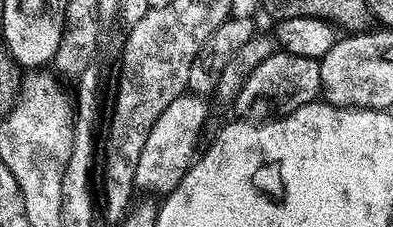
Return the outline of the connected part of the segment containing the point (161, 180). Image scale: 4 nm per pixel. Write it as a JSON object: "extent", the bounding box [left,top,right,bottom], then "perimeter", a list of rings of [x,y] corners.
{"extent":[136,91,208,195],"perimeter":[[[185,91],[150,127],[150,135],[146,135],[146,143],[142,146],[142,155],[138,158],[136,185],[154,195],[167,195],[182,183],[186,171],[192,166],[197,156],[196,144],[200,141],[200,132],[208,121],[208,105],[203,96],[193,95]]]}

